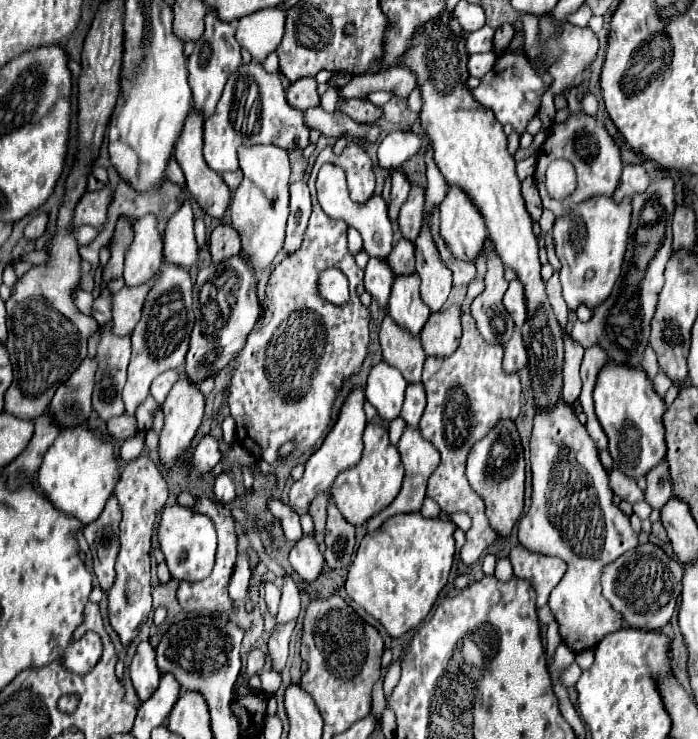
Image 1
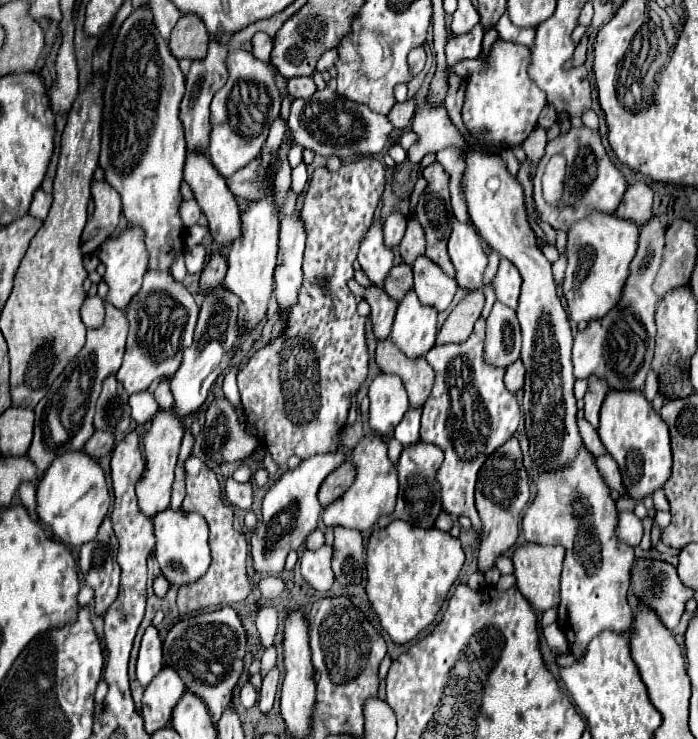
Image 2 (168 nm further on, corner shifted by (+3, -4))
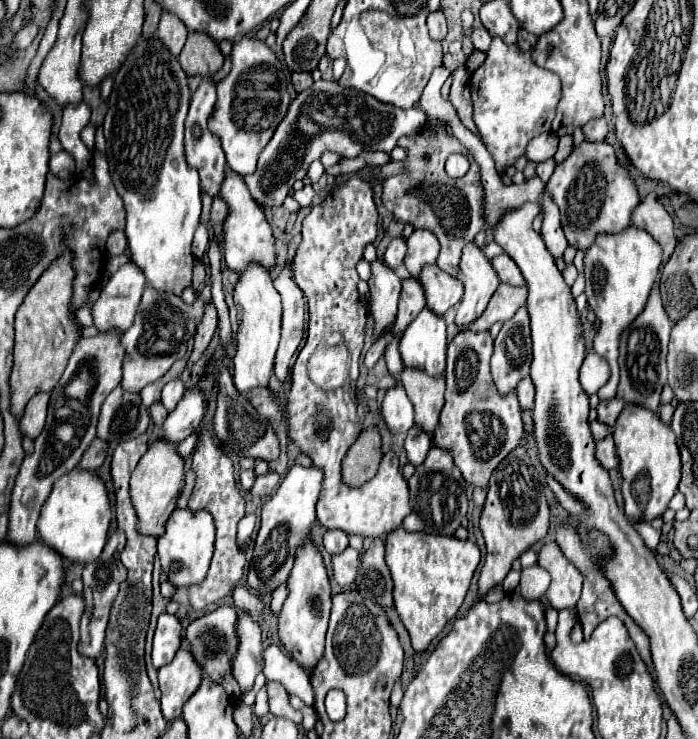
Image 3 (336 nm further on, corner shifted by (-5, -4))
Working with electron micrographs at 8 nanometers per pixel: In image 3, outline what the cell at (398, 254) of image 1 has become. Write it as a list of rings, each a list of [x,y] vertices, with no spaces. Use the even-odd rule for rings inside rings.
[[[410,277],[402,281],[402,293],[400,293],[400,305],[398,305],[398,315],[394,321],[394,333],[396,337],[402,335],[404,327],[416,317],[418,311],[426,307],[426,295],[424,287],[418,279]]]

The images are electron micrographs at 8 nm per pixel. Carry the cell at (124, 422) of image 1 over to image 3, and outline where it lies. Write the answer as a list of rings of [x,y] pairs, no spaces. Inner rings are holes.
[[[94,439],[88,447],[88,451],[84,453],[84,459],[80,459],[80,469],[96,471],[104,463],[106,455],[108,455],[108,443],[102,439]]]

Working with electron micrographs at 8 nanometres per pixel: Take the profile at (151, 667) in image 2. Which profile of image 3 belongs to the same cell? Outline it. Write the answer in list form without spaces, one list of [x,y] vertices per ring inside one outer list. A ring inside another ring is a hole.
[[[162,613],[158,617],[158,625],[156,625],[156,633],[154,633],[154,645],[152,645],[152,665],[156,669],[168,665],[176,651],[180,649],[180,621],[174,615]]]

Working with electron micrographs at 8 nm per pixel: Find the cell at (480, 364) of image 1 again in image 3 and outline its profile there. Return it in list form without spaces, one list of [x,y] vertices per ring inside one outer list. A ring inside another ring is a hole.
[[[460,331],[448,345],[446,359],[446,401],[432,433],[434,445],[448,449],[460,469],[466,487],[484,487],[496,465],[520,443],[522,439],[522,407],[516,391],[500,395],[490,375],[492,337],[488,331],[470,333]]]

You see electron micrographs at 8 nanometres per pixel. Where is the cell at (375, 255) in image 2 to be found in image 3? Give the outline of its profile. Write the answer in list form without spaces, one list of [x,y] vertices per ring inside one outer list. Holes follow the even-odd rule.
[[[376,259],[370,263],[372,277],[368,279],[370,287],[370,313],[374,317],[374,329],[376,337],[384,333],[388,325],[396,319],[396,307],[398,307],[398,295],[400,295],[400,279],[398,275],[382,261]]]

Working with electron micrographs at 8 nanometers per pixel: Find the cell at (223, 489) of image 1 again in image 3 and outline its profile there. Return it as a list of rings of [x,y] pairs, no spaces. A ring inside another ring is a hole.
[[[268,471],[266,475],[262,475],[262,477],[256,477],[256,481],[254,481],[254,485],[252,485],[252,489],[250,489],[250,493],[252,493],[252,497],[268,497],[272,491],[274,491],[274,487],[278,485],[278,473],[274,473],[274,471]]]

